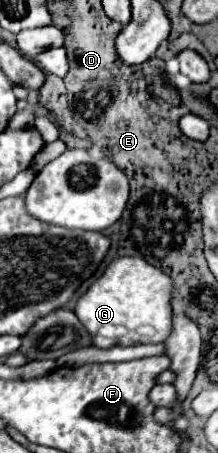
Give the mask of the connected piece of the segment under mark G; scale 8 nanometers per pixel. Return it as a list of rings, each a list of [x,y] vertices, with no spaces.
[[[115,257],[77,301],[75,315],[93,335],[93,347],[99,349],[163,343],[171,333],[171,299],[171,279],[161,269],[139,257]]]

